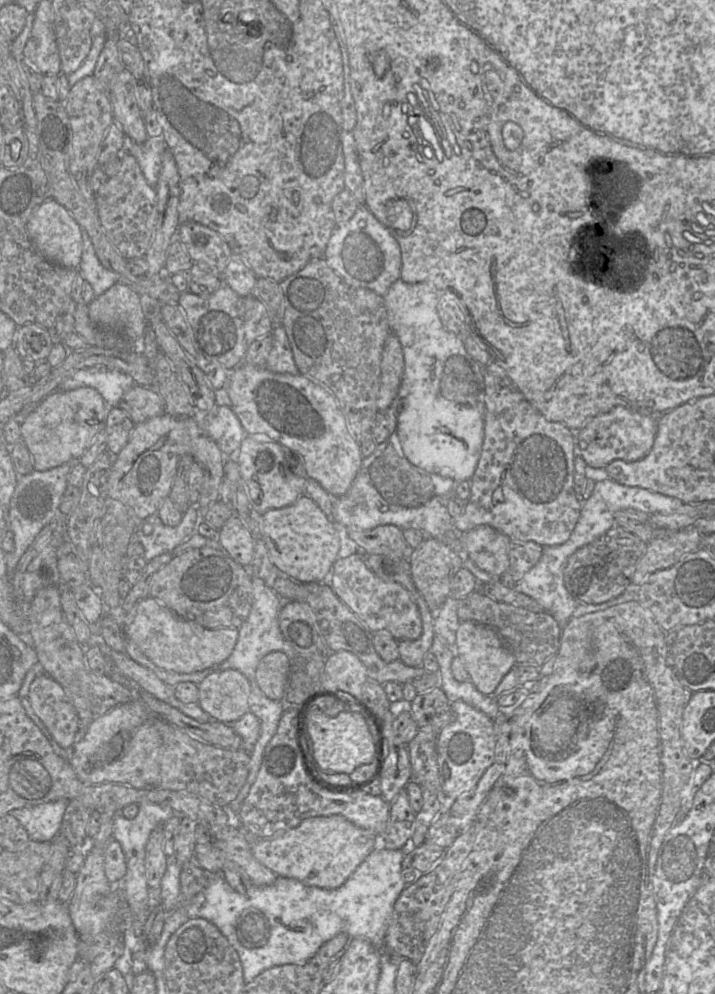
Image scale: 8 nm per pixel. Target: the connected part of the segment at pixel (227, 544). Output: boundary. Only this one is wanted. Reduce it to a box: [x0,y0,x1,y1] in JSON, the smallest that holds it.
[218,515,255,566]

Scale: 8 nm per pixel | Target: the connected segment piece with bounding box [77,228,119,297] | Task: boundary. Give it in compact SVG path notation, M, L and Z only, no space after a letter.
M81 228L81 236L83 250L77 273L92 286L95 297L98 297L119 282L119 277L115 272L108 270L102 265L89 235L83 228Z

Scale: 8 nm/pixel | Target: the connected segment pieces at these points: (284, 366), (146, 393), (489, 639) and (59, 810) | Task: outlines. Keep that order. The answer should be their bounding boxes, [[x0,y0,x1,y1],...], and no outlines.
[[263,325,298,374],[119,385,165,424],[456,622,516,695],[9,799,69,842]]

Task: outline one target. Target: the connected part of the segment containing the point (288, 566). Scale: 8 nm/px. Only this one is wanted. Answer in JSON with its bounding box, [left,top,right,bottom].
[261,495,341,583]

